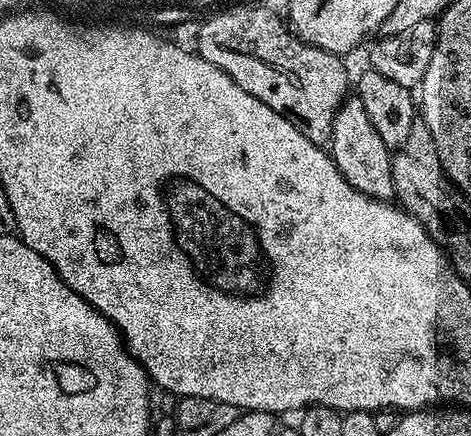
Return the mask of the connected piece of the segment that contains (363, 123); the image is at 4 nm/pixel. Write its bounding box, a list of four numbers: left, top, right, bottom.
[331,94,395,201]

